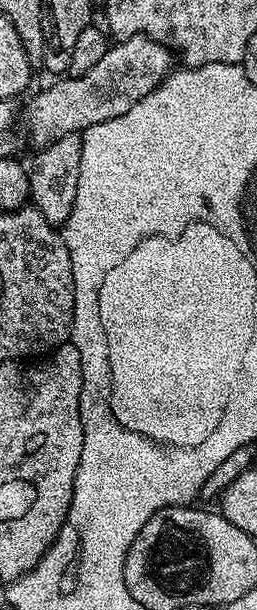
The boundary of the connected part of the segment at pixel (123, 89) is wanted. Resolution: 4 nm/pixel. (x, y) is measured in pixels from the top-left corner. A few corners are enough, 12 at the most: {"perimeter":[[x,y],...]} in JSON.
{"perimeter":[[148,36],[113,43],[22,112],[41,149],[118,118],[174,68]]}

